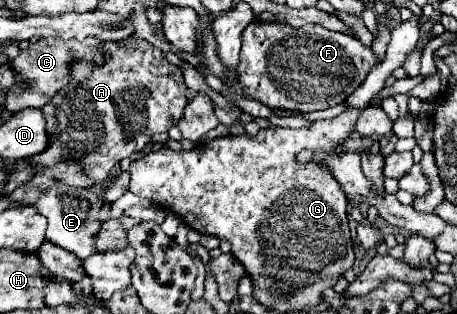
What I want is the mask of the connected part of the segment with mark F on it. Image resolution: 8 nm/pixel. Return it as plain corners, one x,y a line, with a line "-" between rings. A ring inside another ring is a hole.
253,21
243,31
237,81
241,81
245,95
269,109
309,113
345,101
375,65
373,49
355,37
333,33
321,25
295,29
281,21

